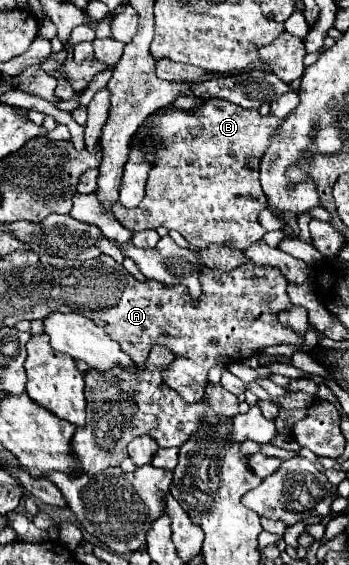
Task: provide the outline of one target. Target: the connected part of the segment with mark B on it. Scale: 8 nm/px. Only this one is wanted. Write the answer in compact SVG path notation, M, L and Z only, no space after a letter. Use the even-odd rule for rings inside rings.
M210 98L198 104L194 110L162 108L142 122L134 132L132 140L144 144L144 156L152 162L150 176L146 182L146 196L136 208L124 208L114 204L112 212L116 220L130 232L140 232L146 228L168 228L180 232L190 248L202 250L208 244L230 244L240 250L250 248L258 242L268 230L258 222L258 212L266 206L266 196L260 186L260 160L264 156L264 146L270 142L282 120L276 116L262 116L258 110L242 110L232 102L222 98ZM154 142L162 142L164 148L154 148Z

